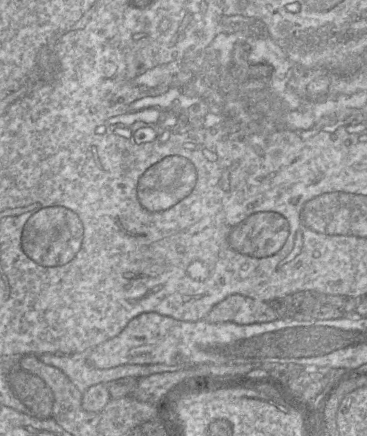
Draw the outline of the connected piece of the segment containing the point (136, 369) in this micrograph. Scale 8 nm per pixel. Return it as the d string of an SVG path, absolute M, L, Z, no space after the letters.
M42 354L38 356L44 364L61 370L80 390L85 392L89 387L110 383L122 378L142 378L156 373L174 372L183 367L194 365L164 365L164 364L126 364L109 369L99 369L89 366L84 354L54 355Z

